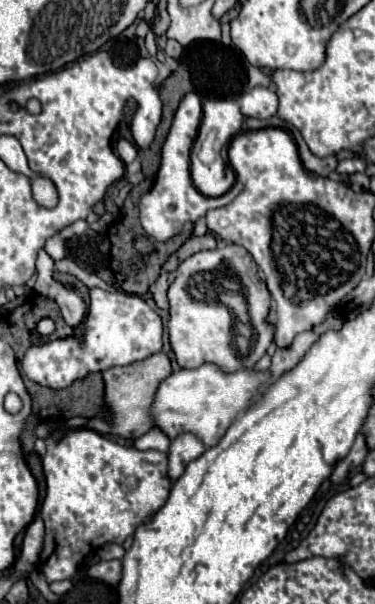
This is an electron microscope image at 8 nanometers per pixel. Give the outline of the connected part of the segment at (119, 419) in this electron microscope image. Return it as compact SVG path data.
M158 351L150 355L144 361L126 365L126 367L112 367L104 371L104 383L106 383L106 405L112 411L112 419L90 419L88 427L92 427L100 435L118 435L124 439L136 439L144 433L148 433L154 427L154 419L150 415L150 407L156 395L158 385L172 373L172 365L166 353Z

